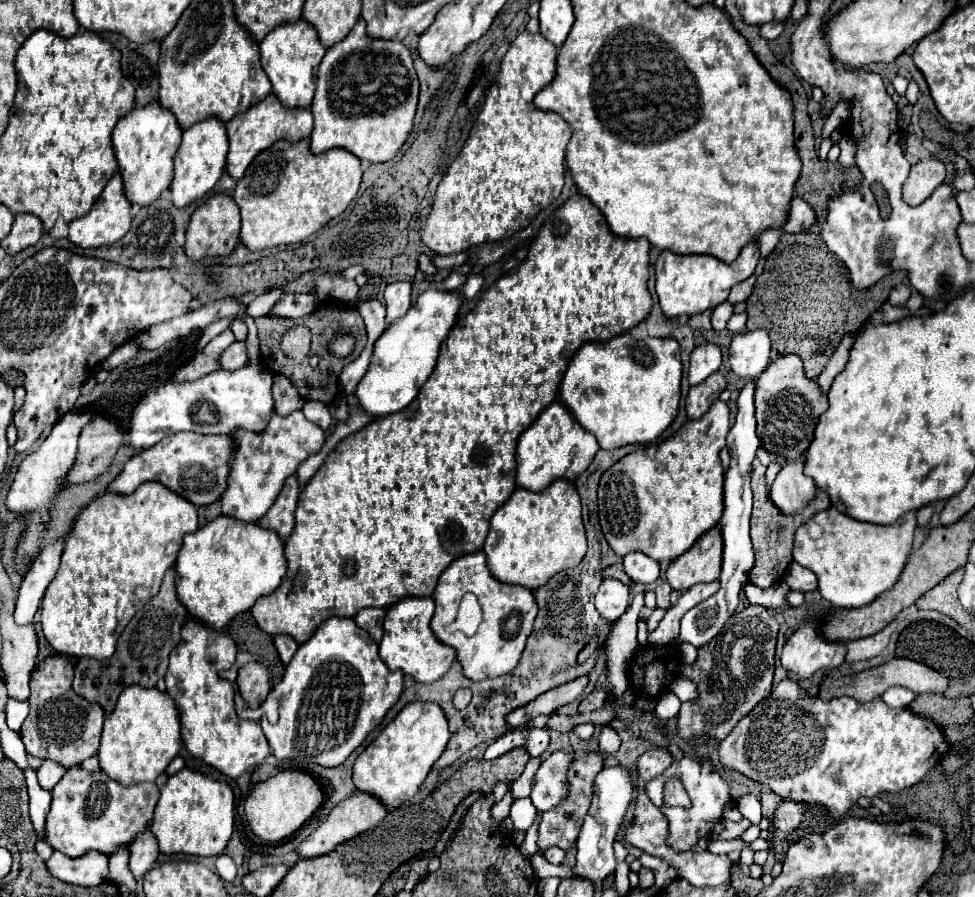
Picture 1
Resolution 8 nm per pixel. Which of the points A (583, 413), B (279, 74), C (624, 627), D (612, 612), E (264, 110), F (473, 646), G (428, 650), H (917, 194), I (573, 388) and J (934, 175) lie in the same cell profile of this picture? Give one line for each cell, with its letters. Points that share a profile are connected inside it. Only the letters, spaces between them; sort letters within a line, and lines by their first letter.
A I
B
C
D
E
F
G
H J

